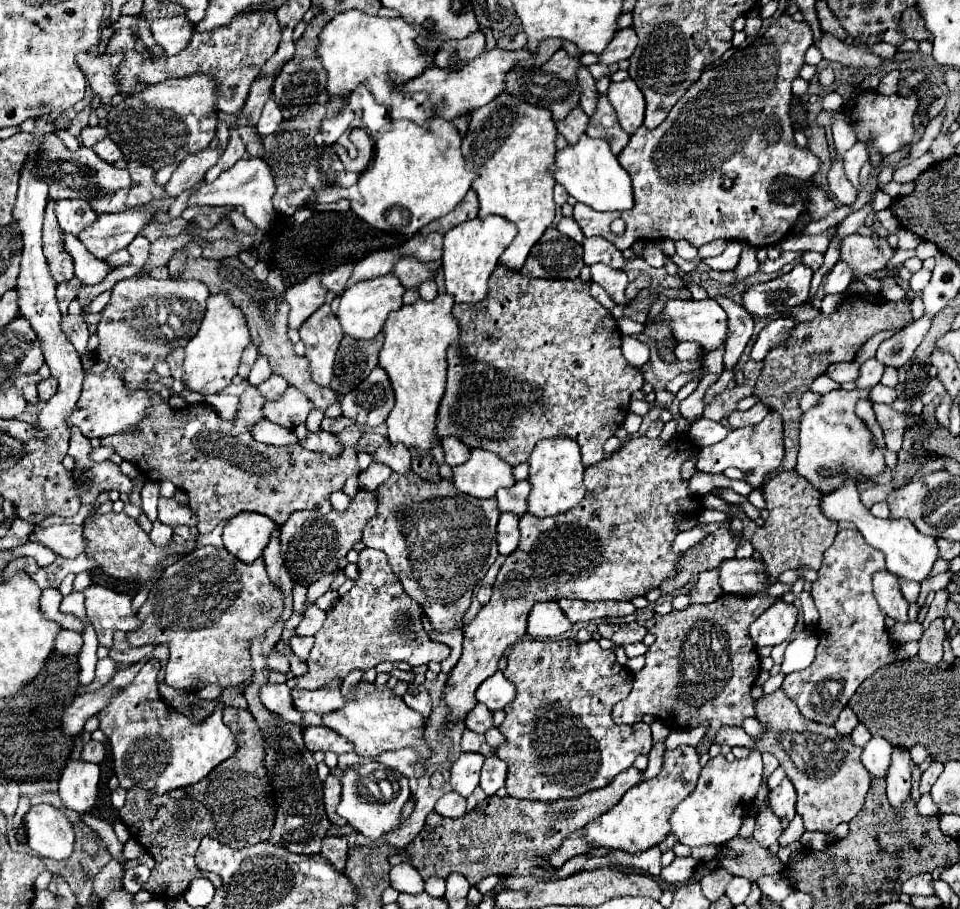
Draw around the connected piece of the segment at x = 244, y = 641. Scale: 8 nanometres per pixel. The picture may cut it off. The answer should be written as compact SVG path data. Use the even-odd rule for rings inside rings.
M203 546L183 556L175 564L163 570L161 578L151 588L147 602L139 610L139 620L143 622L139 630L127 632L129 642L155 642L171 646L171 686L179 690L201 690L207 684L237 686L251 680L251 654L249 646L255 636L265 634L269 626L281 620L287 594L275 586L265 570L263 558L243 564L235 560L225 548Z

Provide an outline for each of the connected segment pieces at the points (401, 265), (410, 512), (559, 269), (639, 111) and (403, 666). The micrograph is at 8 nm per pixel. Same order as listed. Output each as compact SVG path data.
M405 256L405 258L397 260L393 272L395 272L395 276L399 276L399 280L405 288L419 288L423 282L433 280L435 272L439 268L441 268L441 260L435 264L421 264L415 258Z
M393 472L393 476L389 476L375 492L377 492L377 514L367 522L367 526L365 526L365 530L363 530L363 542L365 542L365 546L383 550L383 552L387 554L389 566L393 568L395 576L401 580L405 592L407 592L413 600L417 600L417 602L423 606L425 616L431 620L431 624L433 624L433 628L435 628L437 632L455 630L457 624L459 624L459 620L465 616L465 612L467 612L467 608L469 608L469 604L471 604L471 596L473 596L473 592L475 592L475 586L479 586L479 582L481 582L483 576L487 574L489 566L491 566L491 564L495 562L495 558L499 556L497 544L495 544L495 526L497 526L497 520L499 520L499 516L501 516L499 506L497 506L497 498L487 498L487 500L473 498L473 496L467 496L467 494L459 492L459 490L457 490L451 482L447 482L447 480L441 480L439 484L431 484L431 482L421 480L421 478L419 478L417 474L413 474L413 472L409 472L407 476Z
M547 228L543 238L531 248L529 258L523 264L523 276L573 280L583 266L583 248L559 230Z
M631 78L623 82L611 82L607 96L619 116L621 128L627 134L633 134L645 118L645 98L639 86L635 86Z
M381 662L375 670L377 670L377 672L391 672L391 670L405 670L405 672L411 672L413 666L409 666L407 662Z

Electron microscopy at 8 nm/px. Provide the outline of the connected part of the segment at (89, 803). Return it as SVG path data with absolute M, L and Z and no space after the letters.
M69 760L59 780L59 796L65 808L75 810L77 814L87 814L97 802L97 786L99 786L97 764Z

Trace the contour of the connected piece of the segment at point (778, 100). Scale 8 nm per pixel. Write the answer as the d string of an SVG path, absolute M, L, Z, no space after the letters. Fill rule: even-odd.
M781 14L771 26L769 26L769 32L765 32L761 38L757 38L751 46L747 48L739 48L729 60L725 60L723 64L711 68L711 70L705 70L703 76L685 92L685 96L671 108L669 116L665 118L665 122L661 126L657 126L655 130L647 130L645 126L641 126L629 140L627 148L619 154L619 164L629 172L631 180L633 180L633 190L635 190L635 208L629 210L629 212L593 212L593 208L589 206L583 206L583 204L575 204L575 212L573 212L573 218L577 220L577 224L581 226L583 234L587 238L591 236L601 236L609 242L613 242L619 250L627 250L631 248L631 244L635 240L639 242L659 242L659 240L687 240L691 242L693 246L703 246L711 240L717 240L717 238L723 238L723 240L737 240L737 242L745 242L749 246L755 246L755 248L767 248L767 246L775 246L781 242L781 238L787 236L787 232L795 226L795 223L801 213L805 210L803 197L801 194L796 193L796 203L791 205L784 205L783 203L776 202L771 197L771 184L777 176L791 176L799 182L807 182L817 170L819 170L819 158L809 152L807 148L799 148L793 140L793 124L791 124L791 114L789 114L789 108L791 108L791 98L793 98L793 92L791 92L791 82L799 76L799 70L803 68L805 64L805 52L807 48L813 44L813 32L809 28L807 22L795 22L789 14ZM615 218L621 218L625 220L625 232L621 236L613 234L611 232L611 222Z

